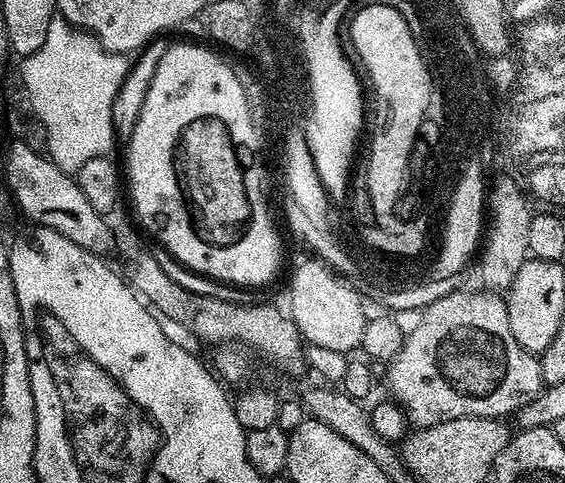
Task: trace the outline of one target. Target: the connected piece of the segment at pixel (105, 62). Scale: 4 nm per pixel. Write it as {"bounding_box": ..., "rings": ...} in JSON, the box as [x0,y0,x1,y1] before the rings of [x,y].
{"bounding_box":[22,16,131,172],"rings":[[[55,16],[48,24],[48,36],[36,52],[25,55],[22,62],[22,82],[26,85],[26,94],[30,97],[30,106],[34,109],[33,117],[43,122],[47,128],[48,157],[61,170],[77,172],[88,160],[100,157],[109,151],[110,115],[114,112],[114,102],[120,97],[120,91],[114,82],[127,81],[126,73],[130,70],[131,59],[125,54],[114,54],[105,50],[97,38],[86,30],[80,30],[68,19]]]}

